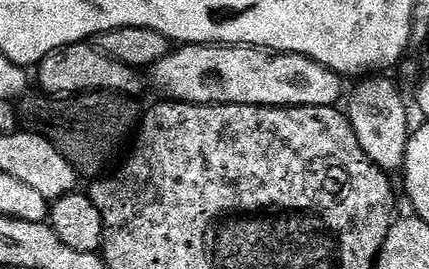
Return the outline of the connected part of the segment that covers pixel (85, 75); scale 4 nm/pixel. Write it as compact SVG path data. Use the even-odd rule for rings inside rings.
M89 42L73 43L59 51L53 51L44 62L37 64L38 83L43 92L51 97L69 97L88 91L116 91L119 95L141 96L143 72L108 57Z

